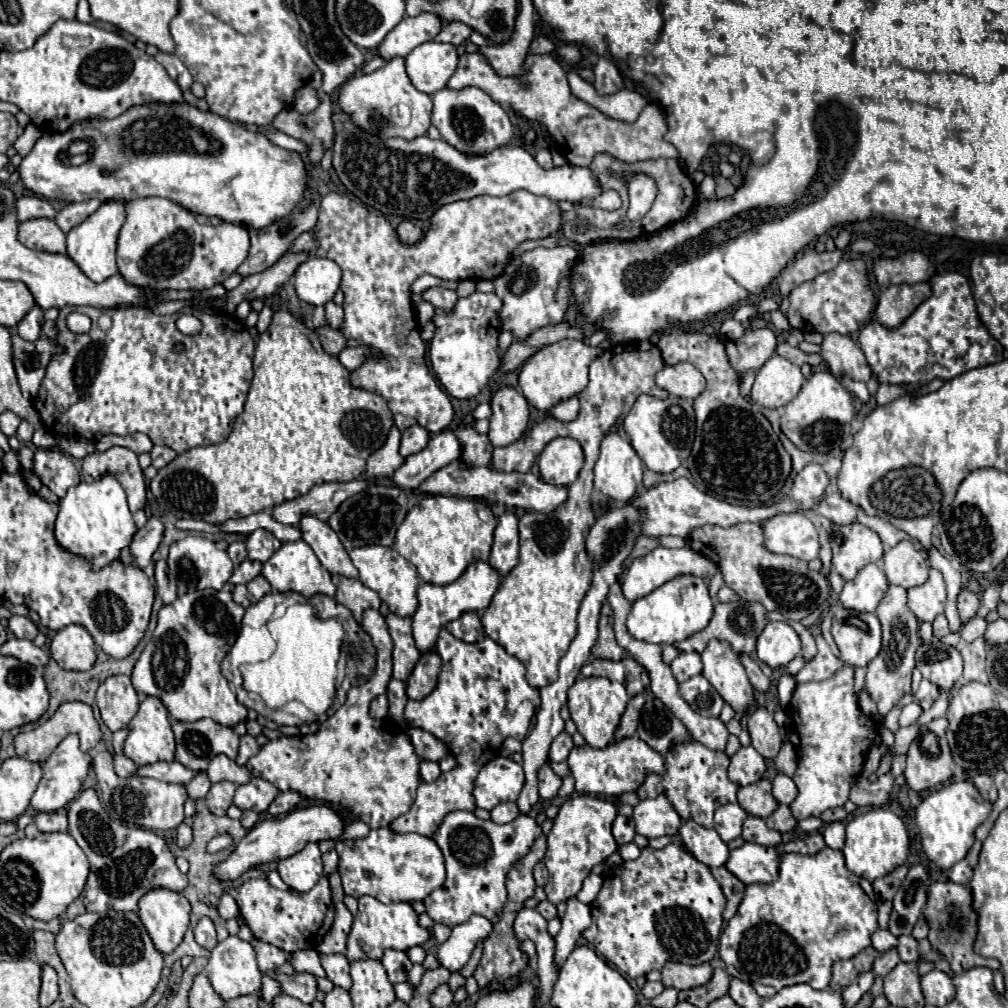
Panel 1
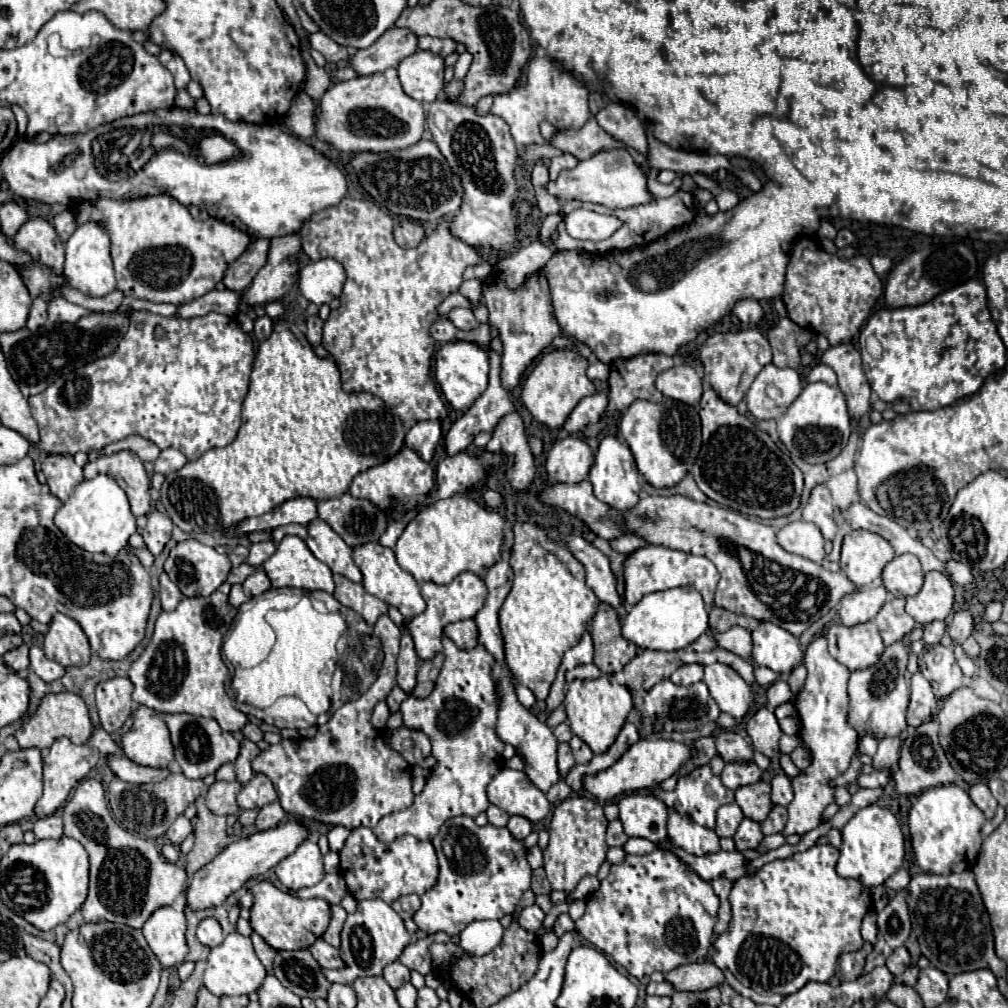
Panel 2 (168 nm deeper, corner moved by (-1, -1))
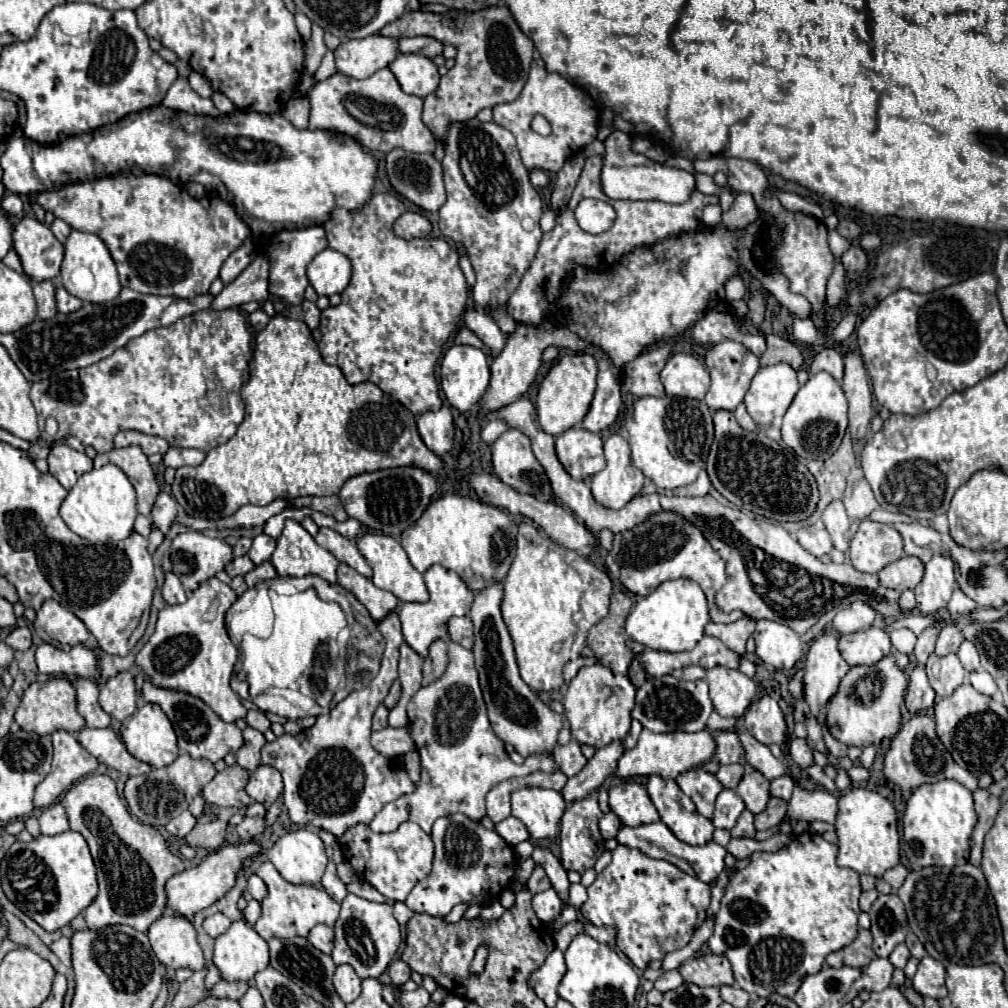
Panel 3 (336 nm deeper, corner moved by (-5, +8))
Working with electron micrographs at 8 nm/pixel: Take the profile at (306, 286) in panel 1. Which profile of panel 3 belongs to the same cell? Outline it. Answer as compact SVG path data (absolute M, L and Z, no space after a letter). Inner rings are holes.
M327 247L309 263L307 277L317 295L343 293L351 281L351 261L347 255Z

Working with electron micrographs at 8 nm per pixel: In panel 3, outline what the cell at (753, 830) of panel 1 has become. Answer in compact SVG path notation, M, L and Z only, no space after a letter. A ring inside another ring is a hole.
M743 811L741 817L737 819L735 827L731 829L731 837L753 837L753 835L755 835L753 813L751 811Z

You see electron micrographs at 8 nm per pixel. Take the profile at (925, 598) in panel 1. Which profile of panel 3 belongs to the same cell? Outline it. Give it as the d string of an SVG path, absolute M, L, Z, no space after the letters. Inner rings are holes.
M937 555L925 565L925 575L915 587L917 609L935 613L947 605L955 589L955 563L951 557Z

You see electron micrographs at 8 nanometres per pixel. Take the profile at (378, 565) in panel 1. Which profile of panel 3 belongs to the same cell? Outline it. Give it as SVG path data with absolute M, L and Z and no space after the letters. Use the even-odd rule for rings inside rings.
M365 533L363 537L357 539L357 549L359 553L367 559L367 563L373 569L373 583L379 589L391 591L399 601L427 601L429 591L423 583L423 575L411 565L407 553L403 551L401 543L395 537L389 535L377 535L377 533Z

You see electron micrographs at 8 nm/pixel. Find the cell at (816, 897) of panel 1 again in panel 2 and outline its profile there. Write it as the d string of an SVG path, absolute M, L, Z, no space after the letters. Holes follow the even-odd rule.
M815 844L807 852L767 862L757 874L743 876L733 884L729 896L733 918L729 930L715 940L711 958L713 964L721 970L731 970L731 974L745 988L739 990L743 996L747 994L757 1004L779 1006L785 996L797 992L811 980L829 982L837 972L837 958L843 952L861 950L861 946L865 944L861 938L861 922L869 912L873 898L871 892L861 886L861 882L841 878L835 872L835 864L837 848L833 848L831 844Z

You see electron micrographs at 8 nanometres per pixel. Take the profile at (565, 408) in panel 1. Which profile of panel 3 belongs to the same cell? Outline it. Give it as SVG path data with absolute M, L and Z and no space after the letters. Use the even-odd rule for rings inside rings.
M615 365L599 371L597 377L597 391L591 403L587 417L583 419L583 427L593 433L601 433L609 429L621 411L621 385L619 385L619 369Z

